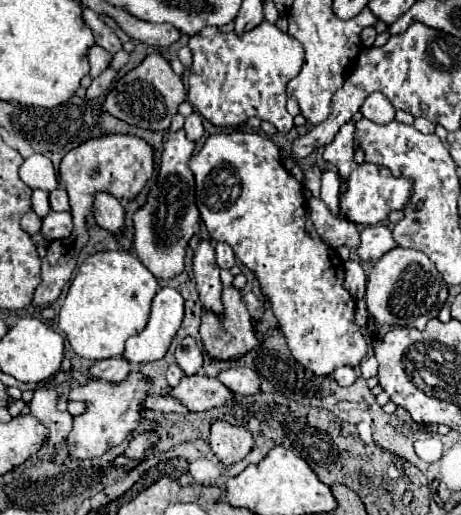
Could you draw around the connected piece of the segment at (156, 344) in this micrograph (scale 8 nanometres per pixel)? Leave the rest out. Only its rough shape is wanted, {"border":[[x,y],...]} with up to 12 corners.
{"border":[[162,287],[146,329],[126,341],[132,365],[162,359],[182,319],[182,295]]}

